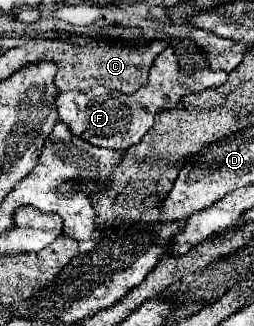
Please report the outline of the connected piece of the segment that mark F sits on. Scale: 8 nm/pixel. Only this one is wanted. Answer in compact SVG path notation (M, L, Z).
M164 49L148 75L146 85L138 89L132 95L122 95L122 93L110 93L104 87L94 87L90 91L66 91L56 97L58 105L58 115L60 119L70 127L70 131L80 137L82 141L88 141L96 147L106 147L106 149L116 149L116 151L126 151L128 147L136 145L150 129L154 115L160 113L162 109L172 109L184 95L190 93L200 93L214 89L226 81L224 71L212 71L210 67L204 67L196 71L192 77L188 73L182 73L178 67L182 49Z

